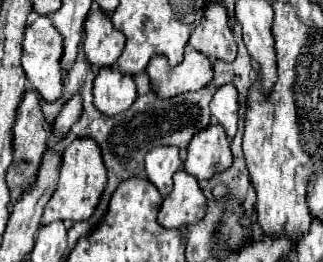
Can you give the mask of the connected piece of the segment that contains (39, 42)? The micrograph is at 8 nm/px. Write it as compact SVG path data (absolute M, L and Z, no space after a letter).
M38 17L24 35L24 53L22 53L22 67L26 73L26 79L32 83L32 87L40 93L40 97L46 103L54 103L62 97L62 35L54 29L52 21L48 17Z

